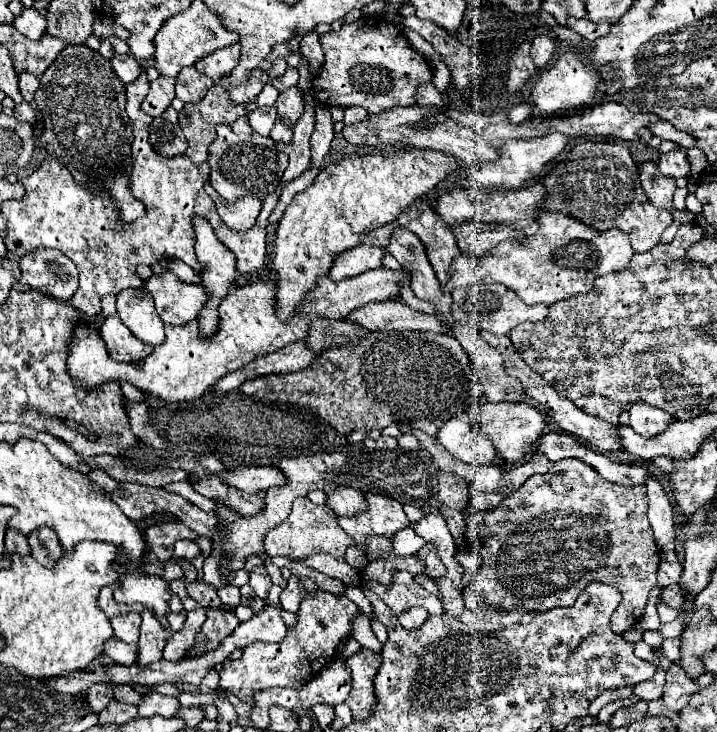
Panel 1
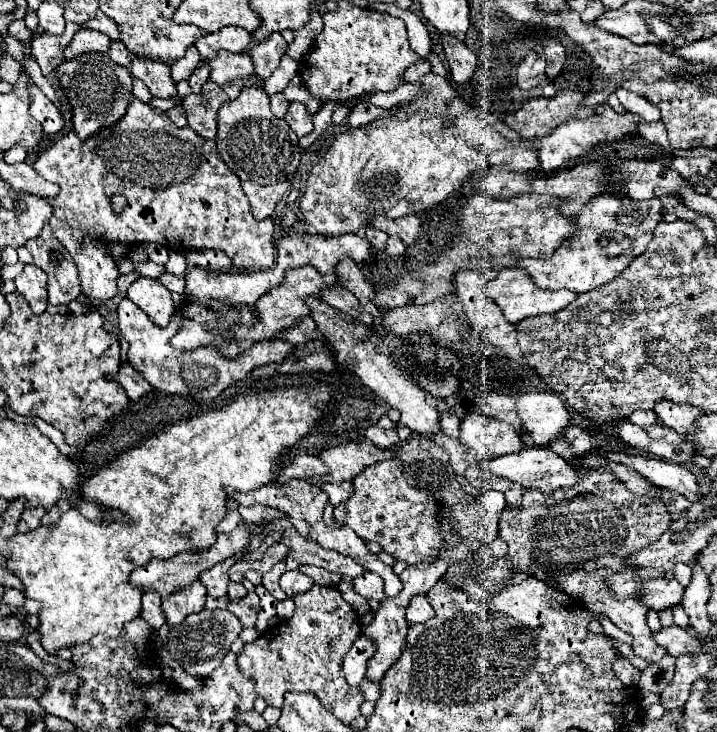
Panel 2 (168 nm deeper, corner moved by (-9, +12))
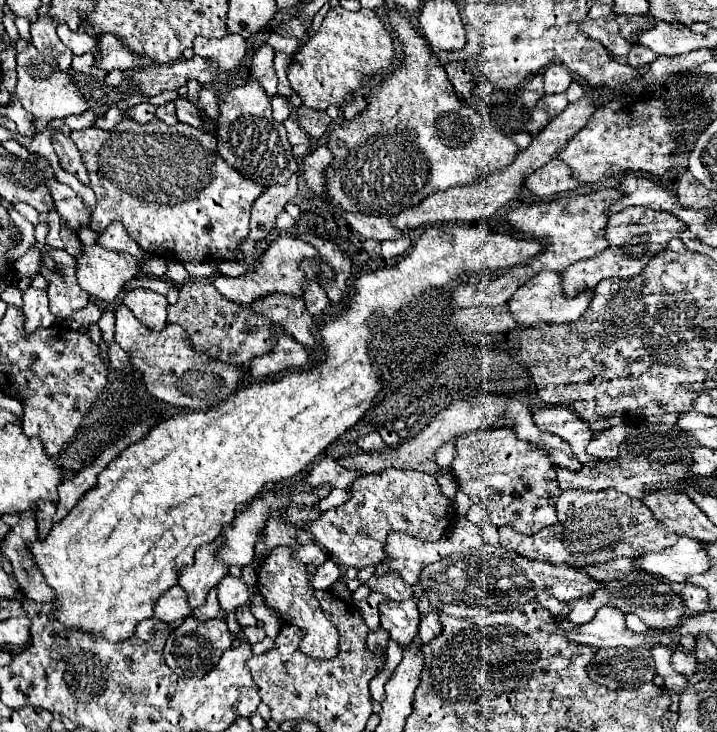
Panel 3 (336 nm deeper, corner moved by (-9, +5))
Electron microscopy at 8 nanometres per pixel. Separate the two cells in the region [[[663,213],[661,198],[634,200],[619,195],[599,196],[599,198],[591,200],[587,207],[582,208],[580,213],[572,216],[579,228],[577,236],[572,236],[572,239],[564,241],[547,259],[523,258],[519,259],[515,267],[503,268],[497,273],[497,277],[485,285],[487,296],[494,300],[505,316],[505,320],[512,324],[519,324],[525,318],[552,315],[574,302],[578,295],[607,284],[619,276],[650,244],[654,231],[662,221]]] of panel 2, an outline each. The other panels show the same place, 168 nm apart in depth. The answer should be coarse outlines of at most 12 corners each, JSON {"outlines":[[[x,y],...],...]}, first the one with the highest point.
{"outlines":[[[599,196],[577,236],[516,266],[540,288],[614,280],[662,221],[661,198]],[[505,267],[485,285],[512,324],[552,315],[577,292],[536,286],[523,268]]]}

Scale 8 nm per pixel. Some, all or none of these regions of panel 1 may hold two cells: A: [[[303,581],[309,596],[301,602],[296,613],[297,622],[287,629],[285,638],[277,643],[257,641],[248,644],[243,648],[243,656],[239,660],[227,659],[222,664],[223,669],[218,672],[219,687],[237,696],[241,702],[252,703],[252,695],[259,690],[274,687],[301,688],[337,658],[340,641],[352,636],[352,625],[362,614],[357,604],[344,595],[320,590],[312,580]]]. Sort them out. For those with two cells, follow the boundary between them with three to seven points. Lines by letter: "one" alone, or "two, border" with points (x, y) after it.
A: one

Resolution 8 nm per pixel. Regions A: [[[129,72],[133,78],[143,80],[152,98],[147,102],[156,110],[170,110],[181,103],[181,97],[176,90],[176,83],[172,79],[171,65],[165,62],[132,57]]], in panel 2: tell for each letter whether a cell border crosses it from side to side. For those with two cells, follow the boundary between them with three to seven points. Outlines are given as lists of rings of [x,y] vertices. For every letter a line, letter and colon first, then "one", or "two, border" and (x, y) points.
A: two, border (153, 97), (167, 98), (180, 99)

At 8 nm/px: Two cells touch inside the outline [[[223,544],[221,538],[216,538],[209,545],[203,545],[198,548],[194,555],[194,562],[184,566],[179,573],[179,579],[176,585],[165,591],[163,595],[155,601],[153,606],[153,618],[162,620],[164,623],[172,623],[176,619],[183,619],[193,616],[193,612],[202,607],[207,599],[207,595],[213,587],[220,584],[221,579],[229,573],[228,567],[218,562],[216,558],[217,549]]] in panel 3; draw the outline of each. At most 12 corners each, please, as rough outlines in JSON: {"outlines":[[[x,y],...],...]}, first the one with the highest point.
{"outlines":[[[221,538],[198,548],[177,584],[193,612],[229,573],[216,558]],[[178,584],[155,601],[153,618],[164,623],[193,616]]]}

